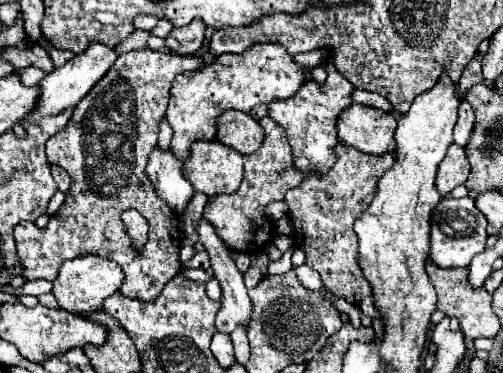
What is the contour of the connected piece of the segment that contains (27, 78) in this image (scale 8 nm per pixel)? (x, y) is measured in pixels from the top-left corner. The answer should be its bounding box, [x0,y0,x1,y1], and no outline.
[16,68,48,86]

